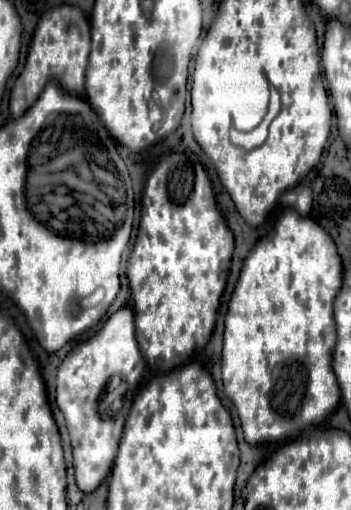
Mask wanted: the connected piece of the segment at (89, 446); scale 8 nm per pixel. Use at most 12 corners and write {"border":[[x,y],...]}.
{"border":[[119,307],[57,371],[57,405],[83,493],[109,475],[127,415],[101,415],[113,375],[135,389],[145,359]]}

